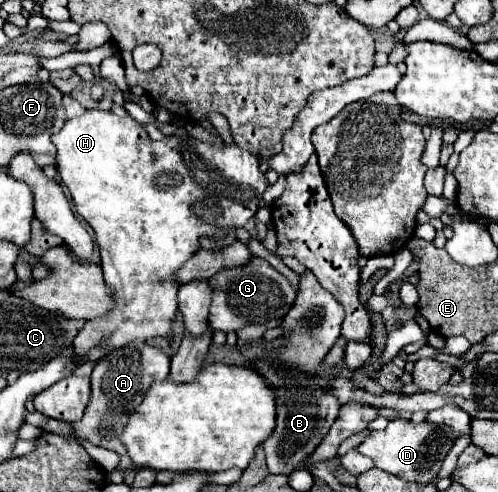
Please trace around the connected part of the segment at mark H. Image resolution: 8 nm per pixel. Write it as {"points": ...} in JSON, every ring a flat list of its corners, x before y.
{"points":[[85,110,85,114,71,118,65,122,65,126,61,128,61,132,57,132,53,136,53,144,57,146,57,170,59,176,63,180,63,184,69,188,75,210,85,218,85,222,93,228,95,232,95,240,99,246,99,254,101,254,101,266,103,266,103,274,105,274,105,282,107,286,113,290,115,294,115,308,107,314,101,316,97,320,89,320,85,324,85,328,75,336,75,354,77,360,89,360,89,362,99,362,103,360,111,350,123,348,131,342,149,342,153,338,159,336,167,336,171,330,171,324,175,320,177,314,177,290,179,290,179,282,177,282,177,270,201,248,199,238,201,236,215,236,217,230,227,230,227,228,243,228,247,224,249,218,255,216,255,212,259,210,259,202,263,198,263,192,271,186,267,182,267,178,263,176,263,172,259,170,259,158,243,148,239,148,237,144,225,144,223,148,215,148,211,142,201,142,193,136,167,136,161,142,155,142,147,136,145,128,141,124,137,124,131,116,117,116,113,112,107,110]]}

